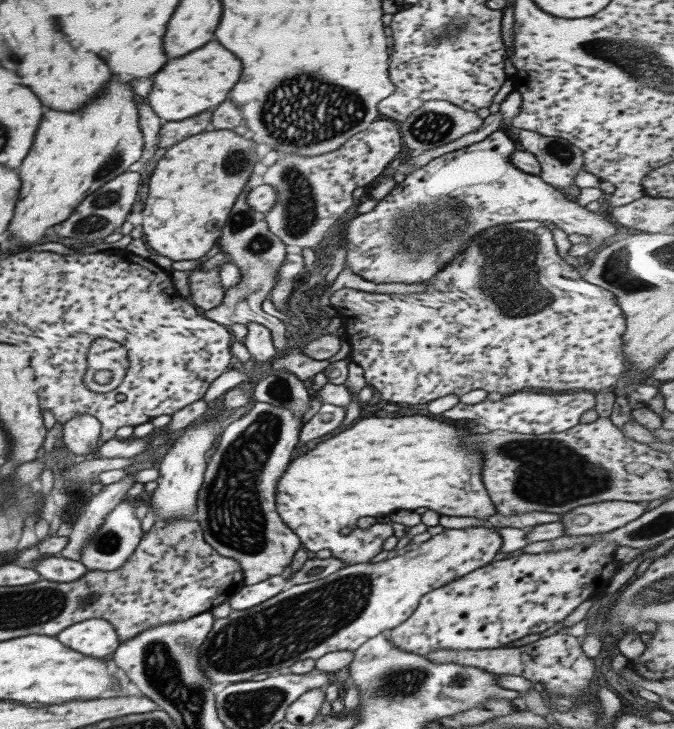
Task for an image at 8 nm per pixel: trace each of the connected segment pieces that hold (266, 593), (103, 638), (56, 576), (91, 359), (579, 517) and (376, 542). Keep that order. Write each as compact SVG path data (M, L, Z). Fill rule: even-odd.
M283 575L270 576L261 582L242 586L227 601L233 611L245 610L279 594L285 582L286 578Z
M88 618L67 626L55 638L81 654L95 658L111 654L120 643L113 626L102 618Z
M57 554L37 561L33 568L41 579L53 582L75 582L87 572L80 562L61 558Z
M97 338L91 342L86 356L87 368L83 378L83 386L96 393L112 391L121 383L125 369L127 369L127 350L119 342L113 342L109 338ZM96 370L109 370L111 379L105 384L93 381Z
M609 500L577 506L561 515L563 534L567 536L585 536L603 534L623 526L648 510L645 502L625 502Z
M373 524L367 530L353 530L347 536L341 536L331 548L331 556L343 561L345 566L368 562L381 551L383 541L393 535L391 524Z

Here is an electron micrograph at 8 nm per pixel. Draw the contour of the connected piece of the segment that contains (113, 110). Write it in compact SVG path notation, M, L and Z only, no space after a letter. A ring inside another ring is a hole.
M115 76L109 80L103 94L81 112L43 112L33 146L17 170L21 188L13 218L7 226L15 246L41 242L47 236L47 230L67 220L88 194L117 175L128 172L127 167L139 160L143 140L137 126L133 92L127 86L127 80L131 78Z

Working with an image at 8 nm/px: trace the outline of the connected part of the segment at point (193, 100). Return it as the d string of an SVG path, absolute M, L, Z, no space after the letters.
M207 42L199 50L191 50L187 56L171 58L167 64L153 76L153 86L147 94L147 104L153 112L167 122L177 122L181 118L195 116L197 112L215 108L221 104L237 82L241 62L217 42Z

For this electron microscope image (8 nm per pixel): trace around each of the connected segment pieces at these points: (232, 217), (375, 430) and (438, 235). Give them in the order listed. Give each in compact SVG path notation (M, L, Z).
M249 184L242 190L243 194L239 193L235 203L231 206L217 240L220 251L223 251L226 254L226 259L239 269L241 278L239 278L239 282L235 286L223 289L224 296L219 306L203 312L202 315L204 318L226 328L232 324L245 325L249 324L249 322L257 322L257 324L265 326L271 332L273 348L275 348L277 353L283 354L281 357L273 359L273 363L271 363L272 370L285 368L286 371L297 376L299 380L308 382L317 372L322 372L330 362L333 362L333 358L311 360L311 358L299 353L298 348L287 346L287 340L285 339L287 326L279 319L273 318L273 316L269 316L269 314L265 314L261 310L262 302L265 298L269 298L271 289L275 286L278 270L283 259L285 259L288 249L283 242L279 241L279 238L269 232L265 217L263 217L264 214L250 209L246 204L246 194L250 192Z
M402 416L402 417L363 417L358 418L353 423L351 428L338 429L335 435L327 438L323 438L319 444L315 444L315 448L311 448L307 454L303 456L297 456L293 458L287 466L285 466L285 472L279 476L279 482L277 482L277 488L275 488L275 508L277 508L277 514L279 518L283 520L283 524L287 524L293 534L298 536L303 549L310 550L311 552L317 552L317 550L323 550L323 548L331 548L335 536L347 528L347 526L353 526L353 522L357 518L363 518L363 516L375 516L379 517L383 514L391 514L391 512L397 512L397 510L415 510L419 506L425 506L425 508L431 508L433 512L436 512L439 516L465 516L465 518L479 518L479 520L486 520L489 516L496 516L496 510L491 504L491 499L486 493L485 486L481 482L481 465L483 460L481 454L473 452L473 450L463 450L457 446L455 442L455 434L459 434L461 430L455 430L453 426L447 426L447 424L439 424L435 420L429 420L425 416Z
M497 130L479 142L445 152L416 167L405 175L403 182L396 184L383 199L377 201L370 212L348 217L342 226L347 247L343 266L346 263L353 274L365 281L409 284L435 276L441 266L463 252L463 246L470 242L467 238L473 238L493 225L519 221L551 222L568 236L584 235L594 246L615 235L615 226L602 214L589 212L576 201L570 202L564 198L562 191L546 184L538 175L517 170L511 164L511 154L516 151L515 143L502 130Z

